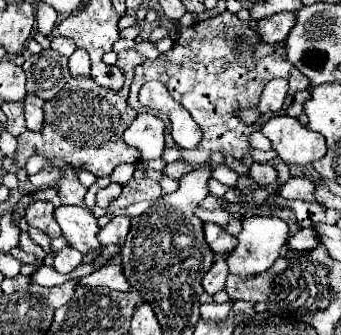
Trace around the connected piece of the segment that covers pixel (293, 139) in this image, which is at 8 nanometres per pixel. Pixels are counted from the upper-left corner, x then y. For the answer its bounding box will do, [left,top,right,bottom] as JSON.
[261,116,325,166]

